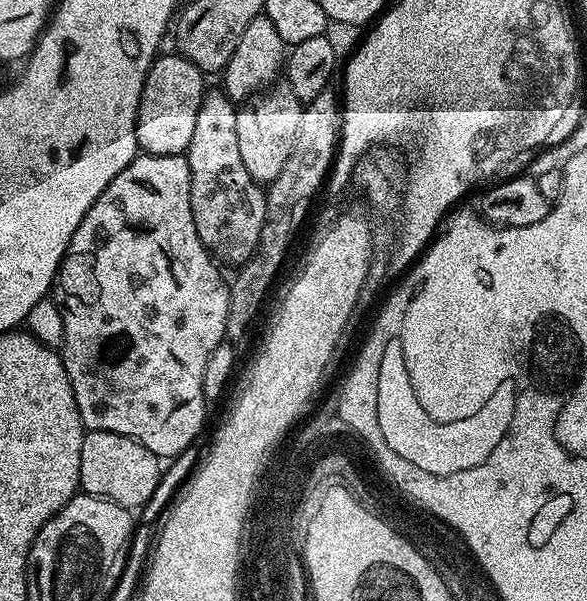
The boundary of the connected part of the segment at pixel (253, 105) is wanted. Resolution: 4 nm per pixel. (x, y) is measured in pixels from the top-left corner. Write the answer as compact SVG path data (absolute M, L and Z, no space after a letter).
M283 83L256 93L238 106L237 147L241 150L241 163L245 163L245 171L249 171L252 179L270 183L277 179L277 175L281 175L281 167L285 167L285 159L289 159L289 151L293 151L293 139L297 139L297 127L301 123L303 107L304 102L299 101L297 95L293 95L293 91Z

